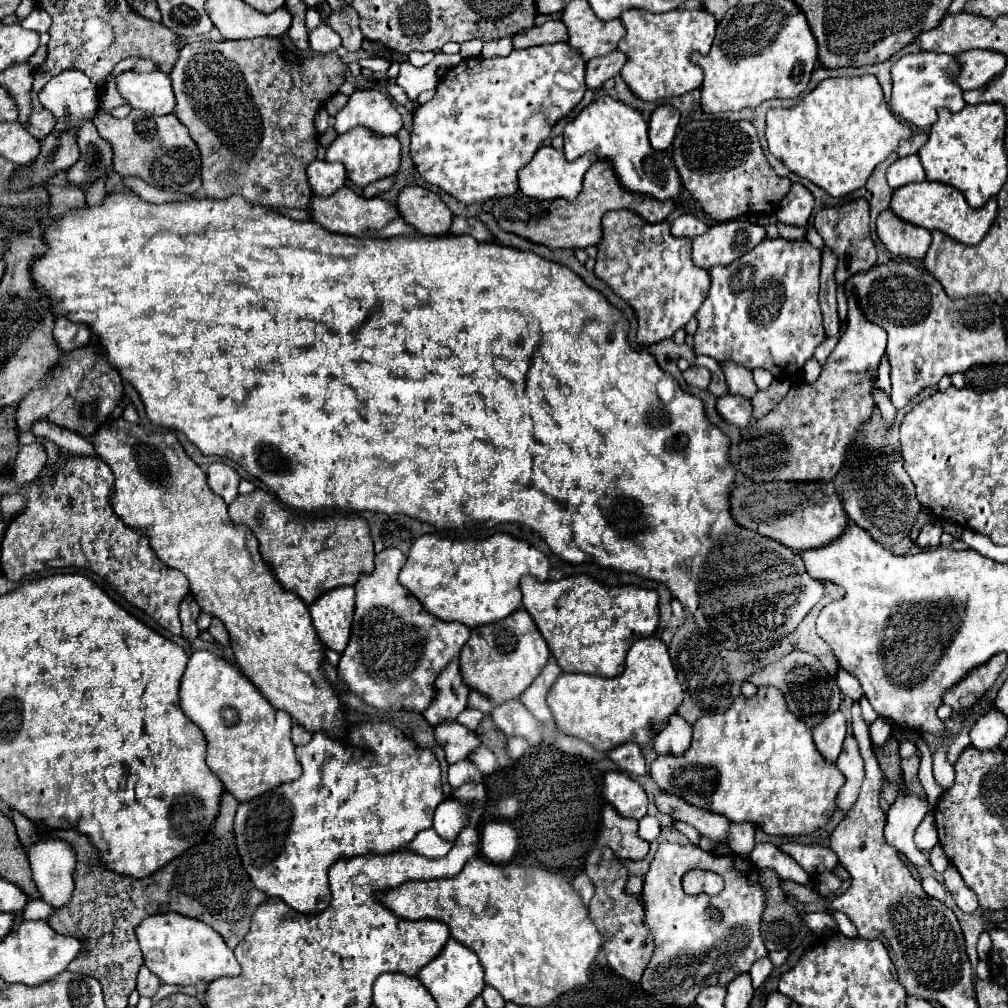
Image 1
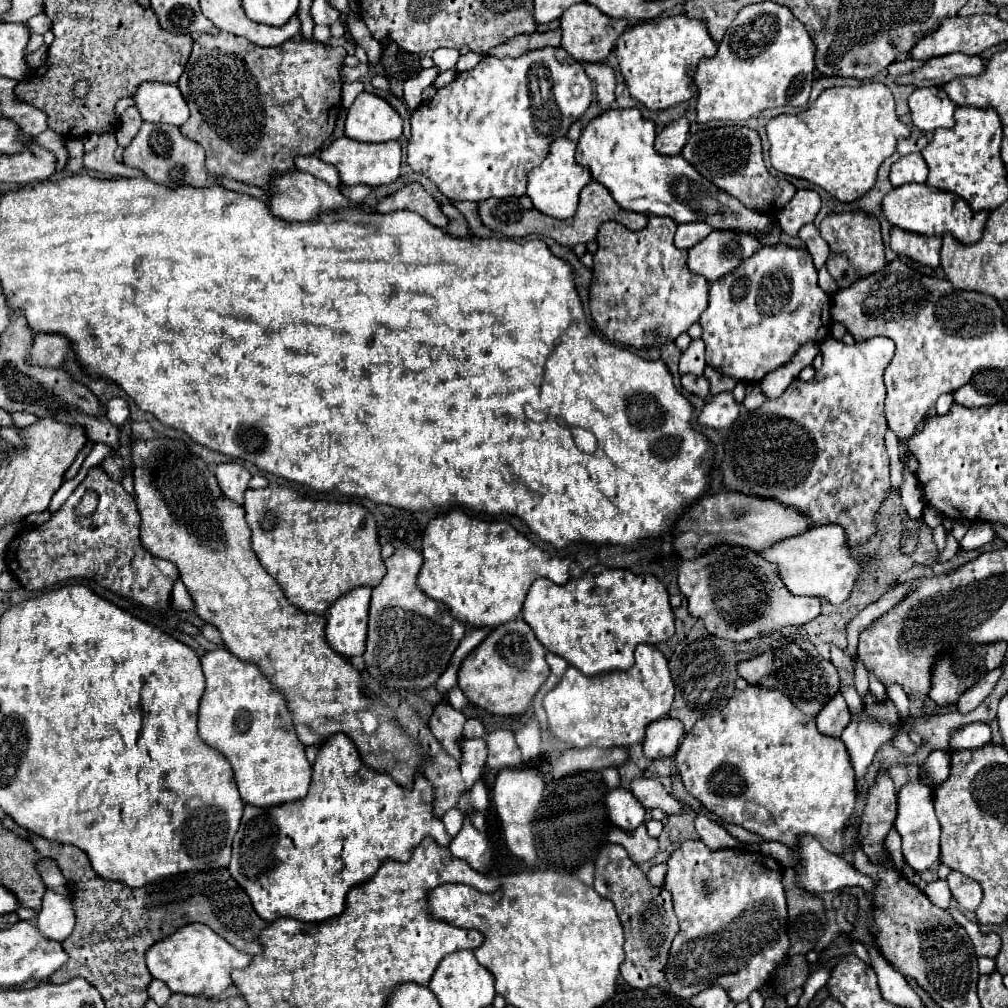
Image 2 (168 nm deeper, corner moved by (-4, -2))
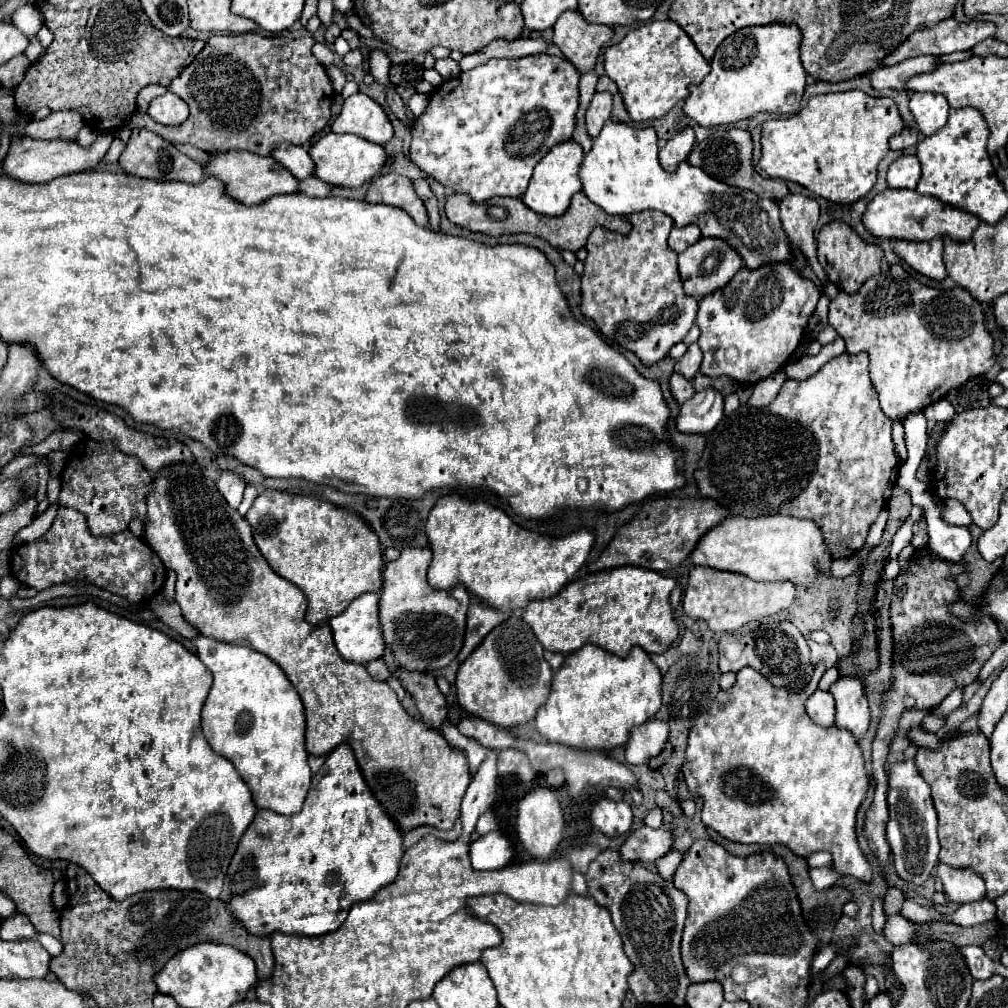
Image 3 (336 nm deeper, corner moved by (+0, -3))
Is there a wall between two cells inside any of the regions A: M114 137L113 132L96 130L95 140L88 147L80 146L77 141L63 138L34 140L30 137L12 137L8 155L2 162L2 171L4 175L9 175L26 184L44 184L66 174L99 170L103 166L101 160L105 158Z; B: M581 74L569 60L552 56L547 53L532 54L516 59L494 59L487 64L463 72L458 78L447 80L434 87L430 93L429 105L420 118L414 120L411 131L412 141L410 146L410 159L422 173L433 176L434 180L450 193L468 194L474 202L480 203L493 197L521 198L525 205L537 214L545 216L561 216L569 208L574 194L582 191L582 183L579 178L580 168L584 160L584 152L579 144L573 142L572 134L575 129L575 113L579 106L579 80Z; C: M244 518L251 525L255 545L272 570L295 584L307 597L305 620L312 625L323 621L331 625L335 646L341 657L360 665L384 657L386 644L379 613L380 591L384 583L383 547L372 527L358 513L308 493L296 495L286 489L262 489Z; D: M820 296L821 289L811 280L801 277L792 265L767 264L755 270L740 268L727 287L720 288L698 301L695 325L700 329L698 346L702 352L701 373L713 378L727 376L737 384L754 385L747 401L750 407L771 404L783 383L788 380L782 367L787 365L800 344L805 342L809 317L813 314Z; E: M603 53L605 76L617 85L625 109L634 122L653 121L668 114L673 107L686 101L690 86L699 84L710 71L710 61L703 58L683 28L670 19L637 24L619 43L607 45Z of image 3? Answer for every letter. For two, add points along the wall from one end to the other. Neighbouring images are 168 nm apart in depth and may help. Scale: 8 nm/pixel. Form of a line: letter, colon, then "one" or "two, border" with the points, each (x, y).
A: one
B: two, border (571, 139), (555, 145), (534, 166), (529, 182), (520, 197)
C: two, border (379, 593), (361, 593), (343, 611), (327, 620)
D: two, border (781, 371), (778, 370), (753, 384)
E: one

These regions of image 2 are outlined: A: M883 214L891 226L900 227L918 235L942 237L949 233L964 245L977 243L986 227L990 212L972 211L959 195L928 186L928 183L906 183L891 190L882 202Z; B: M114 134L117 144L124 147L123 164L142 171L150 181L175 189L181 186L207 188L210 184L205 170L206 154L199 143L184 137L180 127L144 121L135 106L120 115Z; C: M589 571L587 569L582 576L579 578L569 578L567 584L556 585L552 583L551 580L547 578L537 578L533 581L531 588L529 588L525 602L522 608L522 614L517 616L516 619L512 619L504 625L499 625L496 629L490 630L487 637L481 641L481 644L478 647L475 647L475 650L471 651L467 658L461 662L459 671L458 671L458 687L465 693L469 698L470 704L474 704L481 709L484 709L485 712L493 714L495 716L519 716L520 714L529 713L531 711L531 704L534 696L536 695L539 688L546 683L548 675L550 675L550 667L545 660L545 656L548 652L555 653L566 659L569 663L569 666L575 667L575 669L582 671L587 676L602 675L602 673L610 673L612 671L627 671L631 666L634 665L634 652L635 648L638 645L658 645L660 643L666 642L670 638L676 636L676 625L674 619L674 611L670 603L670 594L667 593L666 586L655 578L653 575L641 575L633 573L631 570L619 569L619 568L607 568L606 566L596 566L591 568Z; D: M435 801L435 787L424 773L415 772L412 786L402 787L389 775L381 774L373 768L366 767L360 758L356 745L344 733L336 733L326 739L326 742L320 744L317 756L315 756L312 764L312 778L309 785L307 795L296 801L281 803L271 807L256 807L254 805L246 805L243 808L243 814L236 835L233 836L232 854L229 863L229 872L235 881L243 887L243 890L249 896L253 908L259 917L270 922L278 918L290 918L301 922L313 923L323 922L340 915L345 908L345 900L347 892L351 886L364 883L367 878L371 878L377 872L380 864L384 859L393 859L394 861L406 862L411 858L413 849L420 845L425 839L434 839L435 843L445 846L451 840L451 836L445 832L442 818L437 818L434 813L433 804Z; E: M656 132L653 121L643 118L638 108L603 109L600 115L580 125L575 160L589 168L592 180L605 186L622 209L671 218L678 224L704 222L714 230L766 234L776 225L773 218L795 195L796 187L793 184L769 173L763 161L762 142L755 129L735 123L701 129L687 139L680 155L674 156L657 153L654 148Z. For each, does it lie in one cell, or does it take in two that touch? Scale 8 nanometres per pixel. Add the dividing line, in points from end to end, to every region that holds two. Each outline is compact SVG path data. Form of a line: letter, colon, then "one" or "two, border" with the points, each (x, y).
A: one
B: two, border (144, 121), (130, 143), (124, 148)
C: two, border (521, 615), (536, 638), (548, 651)
D: one
E: two, border (680, 155), (705, 178), (736, 198), (747, 208), (773, 217)

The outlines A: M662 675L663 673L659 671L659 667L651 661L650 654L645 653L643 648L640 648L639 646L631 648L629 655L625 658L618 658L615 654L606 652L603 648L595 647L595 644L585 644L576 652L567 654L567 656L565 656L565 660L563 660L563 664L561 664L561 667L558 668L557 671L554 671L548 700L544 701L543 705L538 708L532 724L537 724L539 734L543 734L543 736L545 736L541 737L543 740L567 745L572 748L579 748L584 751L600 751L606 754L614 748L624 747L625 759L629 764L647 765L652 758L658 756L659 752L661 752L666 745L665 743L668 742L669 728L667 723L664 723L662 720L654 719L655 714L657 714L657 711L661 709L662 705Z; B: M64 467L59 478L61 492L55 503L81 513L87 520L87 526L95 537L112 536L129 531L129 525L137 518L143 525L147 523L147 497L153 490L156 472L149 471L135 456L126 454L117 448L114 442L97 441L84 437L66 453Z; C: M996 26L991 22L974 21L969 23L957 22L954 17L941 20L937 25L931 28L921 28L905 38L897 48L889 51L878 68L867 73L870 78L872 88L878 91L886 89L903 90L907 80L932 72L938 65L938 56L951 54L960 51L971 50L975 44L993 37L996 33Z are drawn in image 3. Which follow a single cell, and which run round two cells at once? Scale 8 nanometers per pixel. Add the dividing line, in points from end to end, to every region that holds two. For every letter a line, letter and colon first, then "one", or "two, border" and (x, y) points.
A: two, border (653, 719), (651, 718), (638, 726), (634, 726), (630, 730), (624, 746)
B: one
C: two, border (937, 57), (922, 55), (903, 59), (893, 65), (880, 65)

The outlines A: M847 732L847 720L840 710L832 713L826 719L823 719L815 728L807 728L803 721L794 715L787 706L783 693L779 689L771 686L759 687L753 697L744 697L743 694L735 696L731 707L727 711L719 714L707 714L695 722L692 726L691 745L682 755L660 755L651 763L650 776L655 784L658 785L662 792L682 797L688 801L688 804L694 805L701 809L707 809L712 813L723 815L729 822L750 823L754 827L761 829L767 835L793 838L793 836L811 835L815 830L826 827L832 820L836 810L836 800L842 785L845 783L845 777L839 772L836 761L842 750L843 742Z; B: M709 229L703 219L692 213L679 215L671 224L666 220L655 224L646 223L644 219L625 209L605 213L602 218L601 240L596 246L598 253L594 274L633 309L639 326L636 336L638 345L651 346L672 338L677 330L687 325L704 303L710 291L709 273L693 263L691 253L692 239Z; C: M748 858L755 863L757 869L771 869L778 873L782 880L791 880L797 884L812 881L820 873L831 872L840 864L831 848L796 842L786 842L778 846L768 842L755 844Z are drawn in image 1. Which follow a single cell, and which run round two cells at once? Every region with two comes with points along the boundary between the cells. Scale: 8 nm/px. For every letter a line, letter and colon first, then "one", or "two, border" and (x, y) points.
A: two, border (812, 728), (811, 733), (816, 749), (827, 760), (835, 762)
B: two, border (671, 224), (670, 232), (672, 234), (675, 236), (686, 236), (691, 240)
C: two, border (778, 846), (782, 852), (790, 856), (812, 878)

